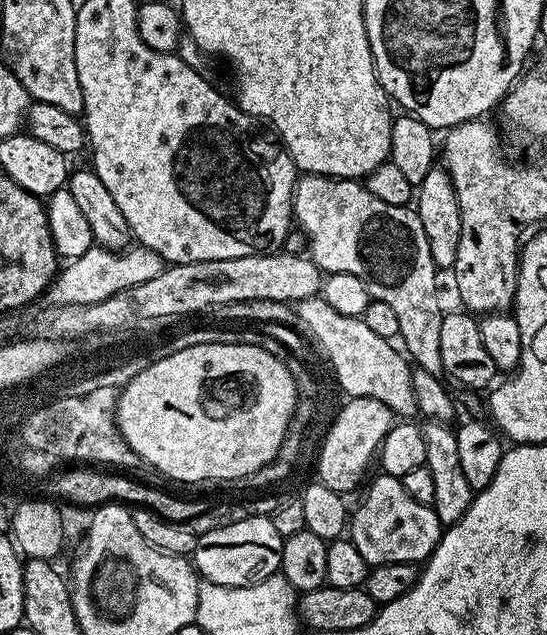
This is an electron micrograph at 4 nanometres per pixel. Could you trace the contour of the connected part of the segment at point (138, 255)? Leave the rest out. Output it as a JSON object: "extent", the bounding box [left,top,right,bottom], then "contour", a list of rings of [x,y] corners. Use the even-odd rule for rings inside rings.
{"extent":[47,244,163,308],"contour":[[[94,244],[87,252],[83,252],[83,256],[72,259],[66,266],[69,267],[66,270],[64,267],[57,274],[47,290],[47,297],[49,296],[57,308],[90,306],[99,300],[107,300],[115,292],[123,292],[135,284],[143,284],[143,280],[152,280],[163,269],[160,256],[140,244],[120,252]]]}

